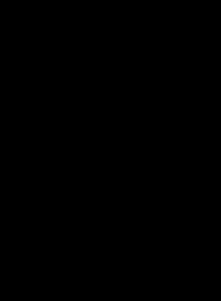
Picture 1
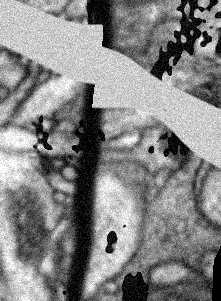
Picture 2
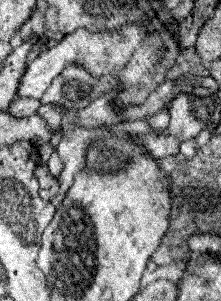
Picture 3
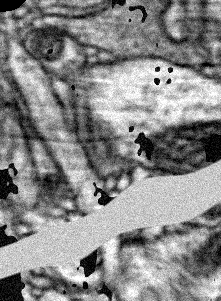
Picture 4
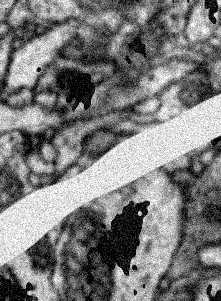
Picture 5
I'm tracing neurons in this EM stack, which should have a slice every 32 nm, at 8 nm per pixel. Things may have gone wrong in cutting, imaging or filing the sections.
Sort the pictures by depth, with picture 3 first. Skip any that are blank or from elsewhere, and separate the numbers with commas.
3, 5, 2, 4

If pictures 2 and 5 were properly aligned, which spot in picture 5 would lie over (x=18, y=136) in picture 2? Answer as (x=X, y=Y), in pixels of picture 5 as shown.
(x=3, y=115)

